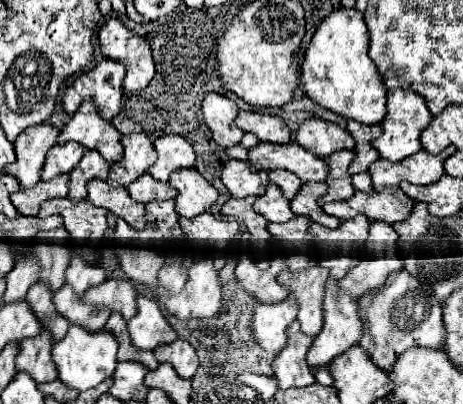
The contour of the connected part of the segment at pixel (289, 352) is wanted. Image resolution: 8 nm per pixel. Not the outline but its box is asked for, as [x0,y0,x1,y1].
[272,320,316,388]

